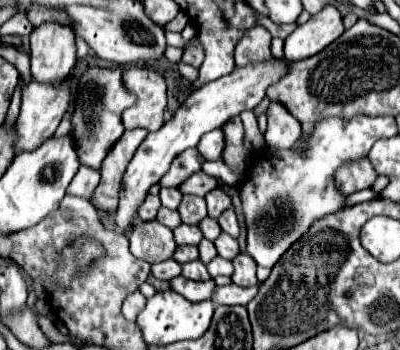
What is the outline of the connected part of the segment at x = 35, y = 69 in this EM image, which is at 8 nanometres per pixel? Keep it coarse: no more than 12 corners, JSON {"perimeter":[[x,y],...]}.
{"perimeter":[[70,26],[30,34],[30,72],[62,84],[76,64]]}

